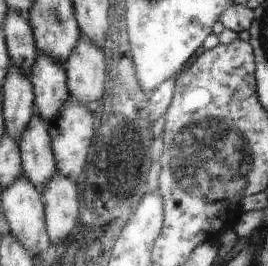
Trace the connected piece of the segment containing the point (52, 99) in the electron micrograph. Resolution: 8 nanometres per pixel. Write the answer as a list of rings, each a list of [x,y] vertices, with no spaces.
[[[39,54],[30,72],[34,84],[35,111],[49,121],[64,108],[70,97],[65,65],[54,62],[50,56]]]

